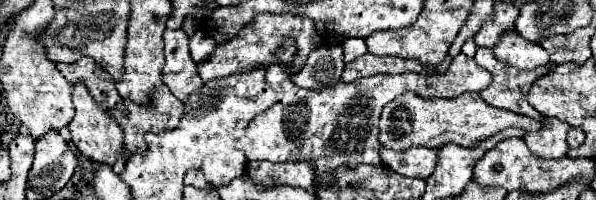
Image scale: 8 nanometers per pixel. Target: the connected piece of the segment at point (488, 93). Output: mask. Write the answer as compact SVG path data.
M478 48L476 56L474 56L476 64L486 68L492 74L492 84L488 88L484 88L480 92L480 96L496 108L506 108L518 114L526 114L532 118L542 118L528 102L526 102L526 94L530 90L530 86L534 84L536 78L540 78L542 74L546 74L552 66L546 66L542 70L532 70L532 72L522 72L516 70L504 62L500 62L490 48Z

